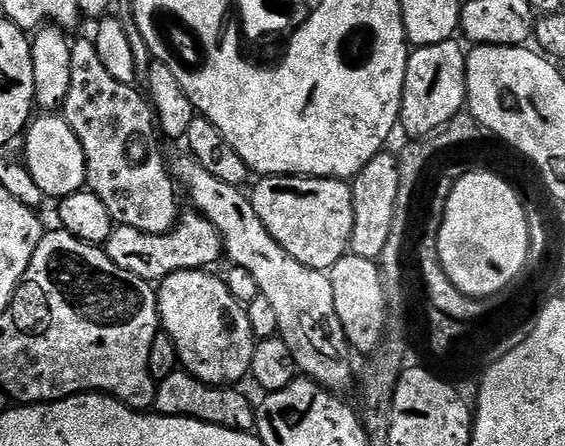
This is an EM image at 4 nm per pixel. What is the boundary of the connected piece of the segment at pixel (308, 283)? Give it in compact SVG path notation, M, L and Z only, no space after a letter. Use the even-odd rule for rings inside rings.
M184 156L173 162L178 185L187 189L198 213L204 214L223 236L223 253L232 267L240 266L257 282L259 293L270 300L277 315L278 337L289 344L293 360L308 379L332 392L343 392L351 382L353 351L341 328L337 304L333 304L333 284L324 271L314 270L289 256L261 224L250 197L240 187L217 180L196 158Z

